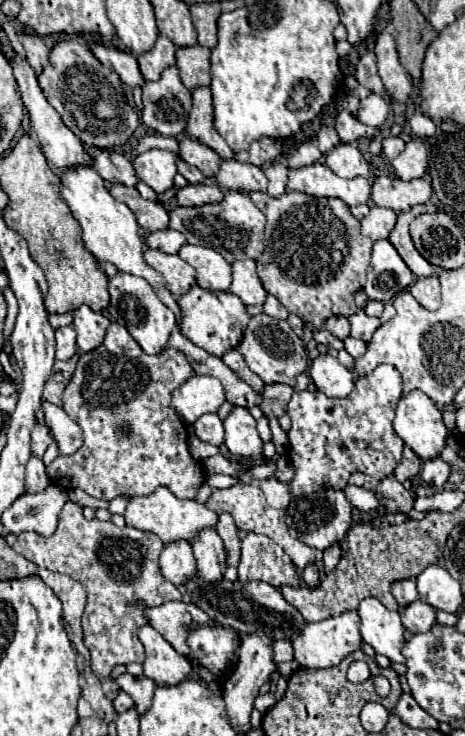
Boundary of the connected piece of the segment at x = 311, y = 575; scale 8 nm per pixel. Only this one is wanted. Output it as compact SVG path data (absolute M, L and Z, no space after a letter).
M309 563L305 569L303 569L303 581L309 585L309 587L315 587L321 579L321 573L319 573L319 567L315 563Z

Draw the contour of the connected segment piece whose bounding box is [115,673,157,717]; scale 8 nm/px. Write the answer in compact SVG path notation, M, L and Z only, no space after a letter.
M123 673L123 675L115 679L115 683L133 697L135 701L135 709L139 713L139 717L143 717L149 707L151 707L151 701L153 701L153 691L155 691L155 683L147 677L133 677L129 673Z

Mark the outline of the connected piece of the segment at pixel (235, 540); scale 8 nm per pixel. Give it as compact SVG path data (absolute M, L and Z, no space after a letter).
M221 513L219 519L217 519L217 525L215 525L215 531L219 533L219 537L223 539L225 543L225 551L227 551L227 563L229 565L237 565L239 563L239 547L241 547L241 541L239 541L239 535L237 535L237 527L233 523L233 517L229 513Z

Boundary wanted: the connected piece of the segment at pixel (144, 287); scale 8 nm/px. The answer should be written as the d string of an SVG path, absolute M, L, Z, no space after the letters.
M119 271L117 275L109 277L109 295L111 295L111 303L105 309L105 315L109 317L109 321L117 321L125 325L131 337L141 345L145 353L153 355L165 349L167 337L175 329L177 321L175 321L173 311L161 303L155 289L145 279Z

